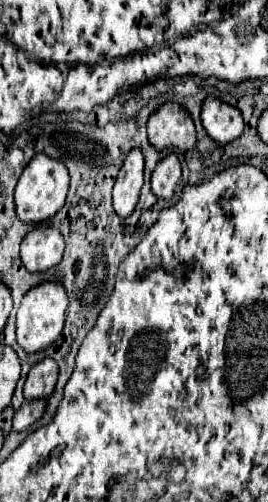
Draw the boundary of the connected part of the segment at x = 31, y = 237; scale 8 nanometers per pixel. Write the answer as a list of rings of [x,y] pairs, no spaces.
[[[38,226],[22,240],[22,262],[30,272],[42,272],[56,266],[64,254],[64,238],[54,226]]]

